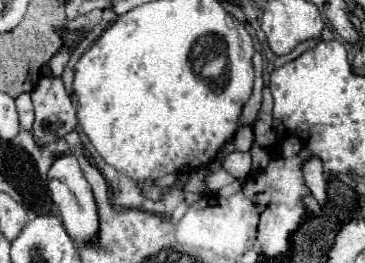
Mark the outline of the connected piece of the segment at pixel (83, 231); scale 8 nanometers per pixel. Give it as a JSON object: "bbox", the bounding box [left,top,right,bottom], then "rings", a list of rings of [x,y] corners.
{"bbox":[48,154,98,244],"rings":[[[68,154],[68,156],[58,156],[52,164],[52,168],[48,170],[48,188],[52,194],[52,200],[60,212],[62,224],[66,228],[66,232],[70,234],[70,238],[76,244],[84,244],[90,242],[94,238],[94,234],[98,232],[98,212],[96,212],[96,202],[92,196],[92,188],[86,182],[78,160]]]}

